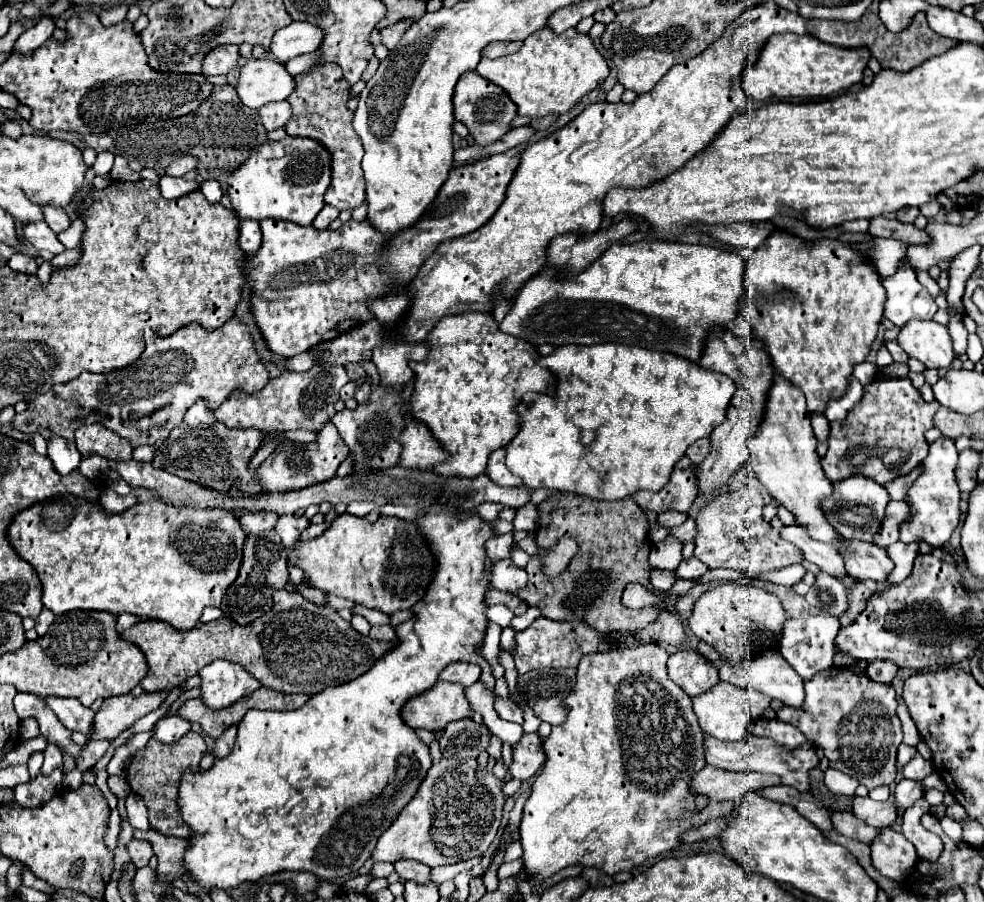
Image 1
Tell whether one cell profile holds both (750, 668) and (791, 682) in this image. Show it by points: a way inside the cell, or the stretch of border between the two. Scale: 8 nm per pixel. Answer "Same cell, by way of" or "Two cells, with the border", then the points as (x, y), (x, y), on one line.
Same cell, by way of (792, 680)

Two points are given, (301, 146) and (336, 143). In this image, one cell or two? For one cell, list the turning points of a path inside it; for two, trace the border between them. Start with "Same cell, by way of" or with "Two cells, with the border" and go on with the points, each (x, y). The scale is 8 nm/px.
Two cells, with the border (288, 136), (310, 137), (320, 141), (330, 151), (330, 156), (332, 156), (332, 181), (331, 186), (325, 193), (324, 200), (326, 204)

